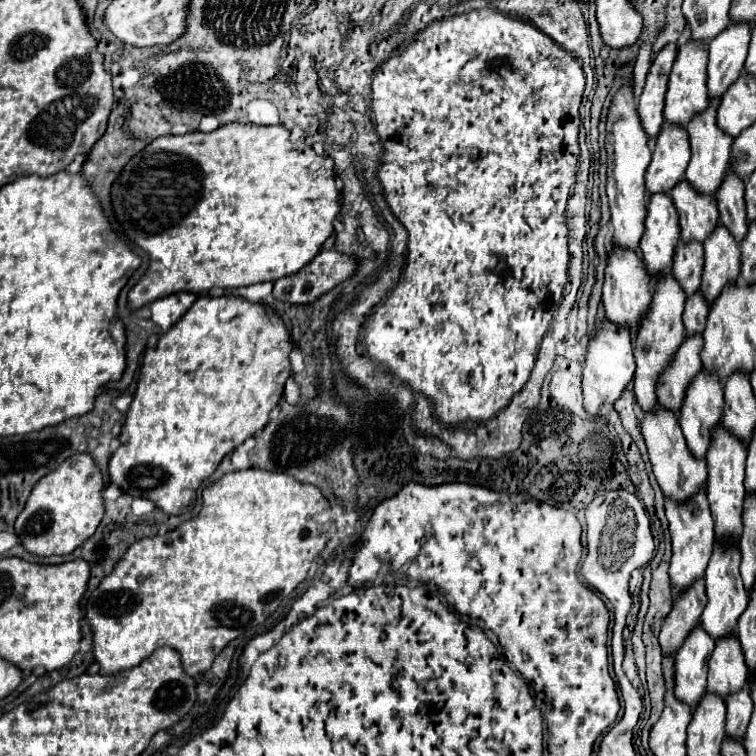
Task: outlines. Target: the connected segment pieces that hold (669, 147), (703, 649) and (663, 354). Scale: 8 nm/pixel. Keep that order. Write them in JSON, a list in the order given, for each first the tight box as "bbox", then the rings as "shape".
[{"bbox":[645,125,691,195],"shape":[[[663,125],[659,133],[651,163],[645,171],[645,189],[647,195],[671,193],[671,189],[683,179],[685,167],[691,159],[687,131],[677,125]]]},{"bbox":[673,627,715,709],"shape":[[[697,627],[687,641],[683,643],[681,651],[675,655],[675,685],[673,693],[679,701],[685,701],[691,709],[697,707],[705,693],[707,683],[707,661],[713,653],[715,641]]]},{"bbox":[633,275,687,413],"shape":[[[663,275],[655,285],[653,303],[641,321],[637,343],[633,349],[633,355],[637,361],[637,371],[633,377],[633,383],[635,383],[633,391],[635,391],[637,405],[641,407],[643,413],[653,413],[657,409],[657,405],[659,405],[657,379],[661,379],[661,371],[665,371],[665,367],[669,367],[669,363],[673,361],[673,355],[677,353],[677,347],[681,347],[681,343],[685,341],[685,327],[681,321],[685,299],[687,297],[681,291],[679,283],[671,275]]]}]

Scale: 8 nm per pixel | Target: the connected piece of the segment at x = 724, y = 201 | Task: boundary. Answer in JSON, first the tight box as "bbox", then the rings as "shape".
{"bbox":[717,169,747,243],"shape":[[[729,169],[725,175],[723,185],[717,191],[717,205],[719,205],[719,221],[723,223],[723,227],[729,229],[729,233],[733,235],[733,239],[737,243],[741,243],[741,239],[745,239],[745,231],[747,227],[747,219],[745,219],[745,201],[743,201],[743,181],[737,179],[733,175],[733,171]]]}

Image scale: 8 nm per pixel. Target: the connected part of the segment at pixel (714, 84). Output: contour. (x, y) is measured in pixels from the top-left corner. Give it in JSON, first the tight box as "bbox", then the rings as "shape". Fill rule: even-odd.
{"bbox":[707,25,751,99],"shape":[[[729,25],[713,43],[707,45],[709,49],[709,65],[707,65],[707,89],[711,99],[719,99],[725,91],[739,79],[747,49],[749,49],[751,31],[749,25]]]}

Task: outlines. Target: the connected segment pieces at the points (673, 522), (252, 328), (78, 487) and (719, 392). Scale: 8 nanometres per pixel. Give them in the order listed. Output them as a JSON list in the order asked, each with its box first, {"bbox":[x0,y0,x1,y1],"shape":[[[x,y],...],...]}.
[{"bbox":[665,493,713,593],"shape":[[[705,493],[697,495],[693,499],[693,503],[685,503],[683,507],[673,503],[673,501],[665,501],[665,509],[667,509],[667,519],[669,519],[669,533],[671,533],[671,541],[673,541],[673,557],[671,557],[671,565],[669,565],[669,579],[671,579],[671,587],[681,593],[687,591],[695,581],[705,579],[705,567],[711,559],[713,553],[713,519],[711,519],[711,511],[709,511],[709,503]]]},{"bbox":[109,295,291,515],"shape":[[[203,295],[147,351],[149,351],[149,363],[143,361],[143,369],[141,369],[141,375],[139,375],[139,381],[137,381],[137,391],[133,395],[133,401],[129,405],[129,411],[127,411],[127,415],[123,419],[123,423],[121,423],[119,447],[111,455],[111,461],[109,461],[109,481],[113,485],[117,485],[123,493],[131,495],[131,497],[143,497],[143,499],[153,501],[155,507],[161,509],[167,515],[181,515],[181,513],[189,511],[189,507],[195,503],[195,491],[217,469],[217,465],[221,463],[221,459],[227,453],[231,453],[237,445],[241,445],[247,437],[255,435],[257,431],[261,431],[267,425],[269,411],[273,407],[277,407],[277,403],[279,403],[279,399],[283,395],[285,381],[291,375],[291,363],[289,363],[291,337],[289,337],[289,333],[285,329],[285,323],[281,321],[279,315],[275,315],[275,313],[273,315],[267,315],[265,313],[265,305],[259,305],[259,303],[253,305],[253,303],[245,301],[245,299],[237,299],[237,297],[229,297],[229,295],[221,295],[221,297]]]},{"bbox":[13,453,103,557],"shape":[[[79,453],[65,459],[55,471],[47,473],[41,481],[35,483],[25,509],[17,517],[13,531],[21,545],[37,557],[73,553],[73,549],[77,549],[87,537],[95,533],[103,517],[101,489],[101,471],[89,453]]]},{"bbox":[681,371,723,459],"shape":[[[703,371],[693,379],[681,407],[681,429],[695,459],[705,459],[711,435],[723,421],[723,387]]]}]

